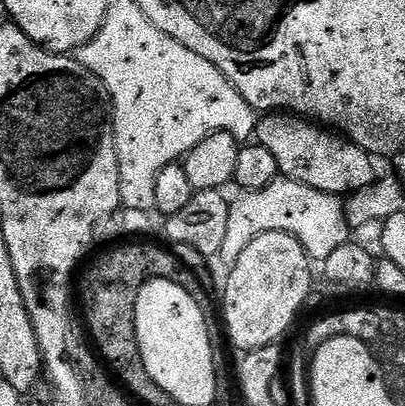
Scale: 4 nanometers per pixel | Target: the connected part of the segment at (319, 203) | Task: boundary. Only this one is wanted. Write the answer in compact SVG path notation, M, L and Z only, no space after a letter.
M279 176L269 187L261 187L261 191L243 191L240 197L230 202L229 224L226 236L218 254L227 267L241 259L241 251L257 239L257 235L265 235L269 231L281 231L285 235L293 235L301 247L311 256L312 262L322 263L329 259L330 253L337 247L348 244L352 236L351 224L345 215L345 201L342 196L317 191L317 187L305 187L305 183L297 183L288 177Z

